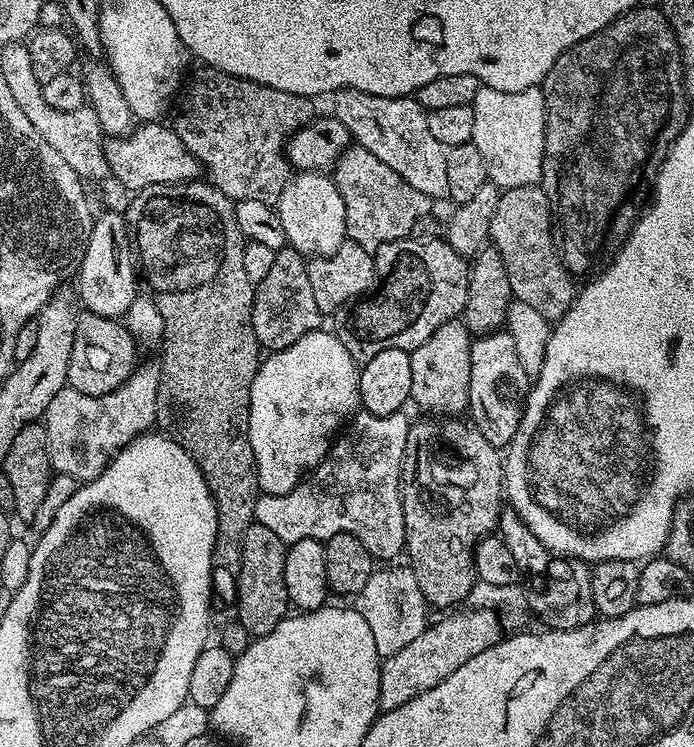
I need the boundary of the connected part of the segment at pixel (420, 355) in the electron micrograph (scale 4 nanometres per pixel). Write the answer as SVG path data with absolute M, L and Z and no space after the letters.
M457 318L438 326L422 346L410 353L411 403L421 408L421 413L435 414L440 418L456 418L468 407L470 394L470 350L473 333L463 319Z

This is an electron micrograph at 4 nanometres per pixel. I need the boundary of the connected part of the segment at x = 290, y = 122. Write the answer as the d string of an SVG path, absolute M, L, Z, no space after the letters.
M207 66L199 69L183 85L178 96L176 108L176 124L174 130L186 150L194 154L201 169L208 172L207 179L218 191L226 194L228 199L253 200L275 205L280 199L282 190L290 179L290 165L286 159L286 141L298 129L313 119L313 101L307 96L290 94L282 90L274 90L274 86L262 86L253 80L238 78L226 74L217 68Z

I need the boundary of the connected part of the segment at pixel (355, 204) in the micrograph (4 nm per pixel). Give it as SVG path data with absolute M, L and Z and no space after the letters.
M350 146L334 169L334 179L342 202L346 202L347 239L358 242L366 251L375 253L383 244L406 240L413 235L416 223L434 208L434 201L422 190L414 190L410 182L398 175L386 162L374 158L370 150Z

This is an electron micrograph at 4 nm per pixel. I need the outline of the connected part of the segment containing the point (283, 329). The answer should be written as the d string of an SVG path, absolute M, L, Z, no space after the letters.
M287 246L279 249L274 266L270 266L266 278L262 278L262 282L254 287L256 293L252 303L252 325L261 349L269 353L277 352L321 327L322 314L318 310L318 302L314 302L314 289L310 287L306 258L298 250Z

